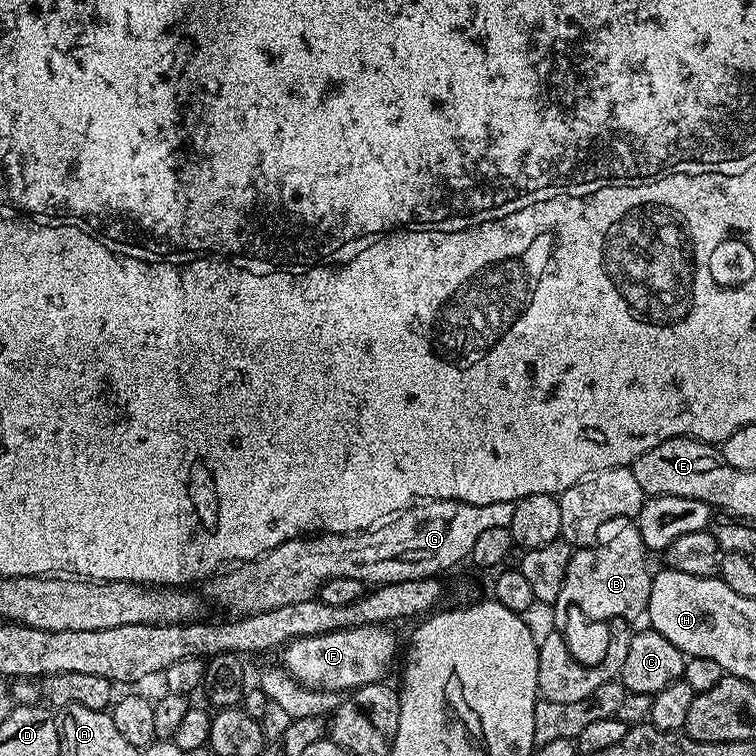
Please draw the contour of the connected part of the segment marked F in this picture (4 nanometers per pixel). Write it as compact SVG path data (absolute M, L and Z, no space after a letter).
M372 624L292 639L283 649L282 668L300 685L329 694L381 683L396 656L396 636L390 629L383 624Z

